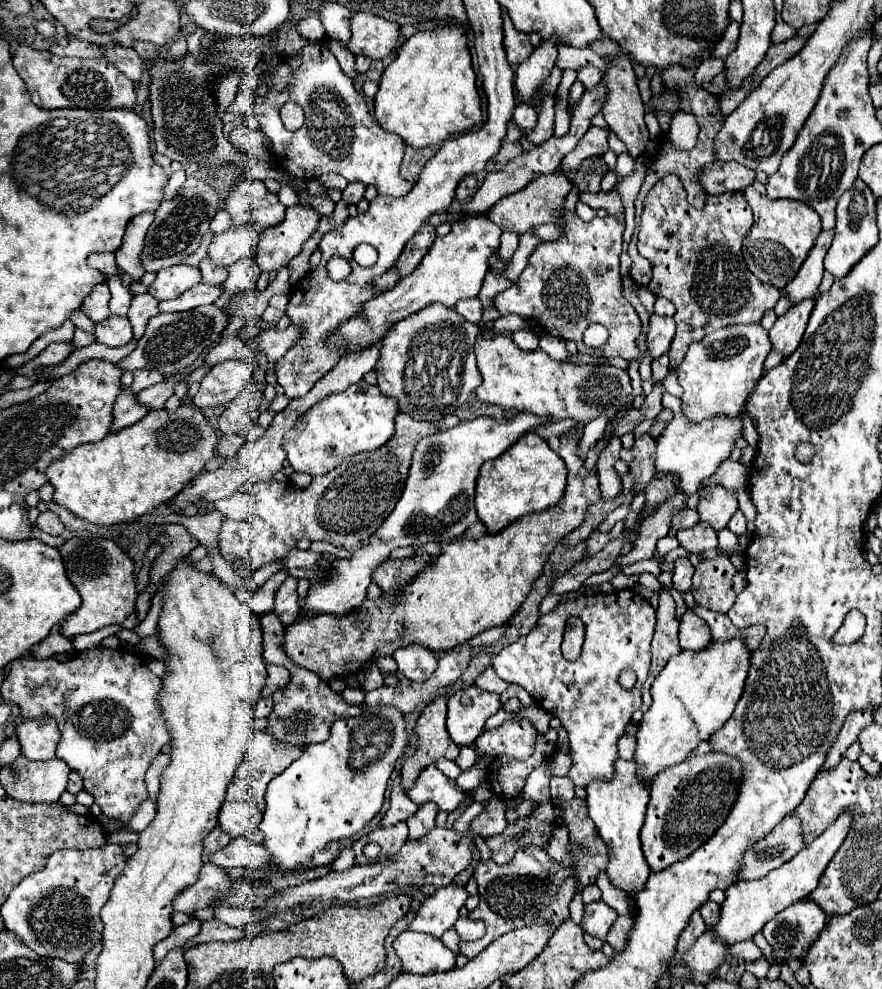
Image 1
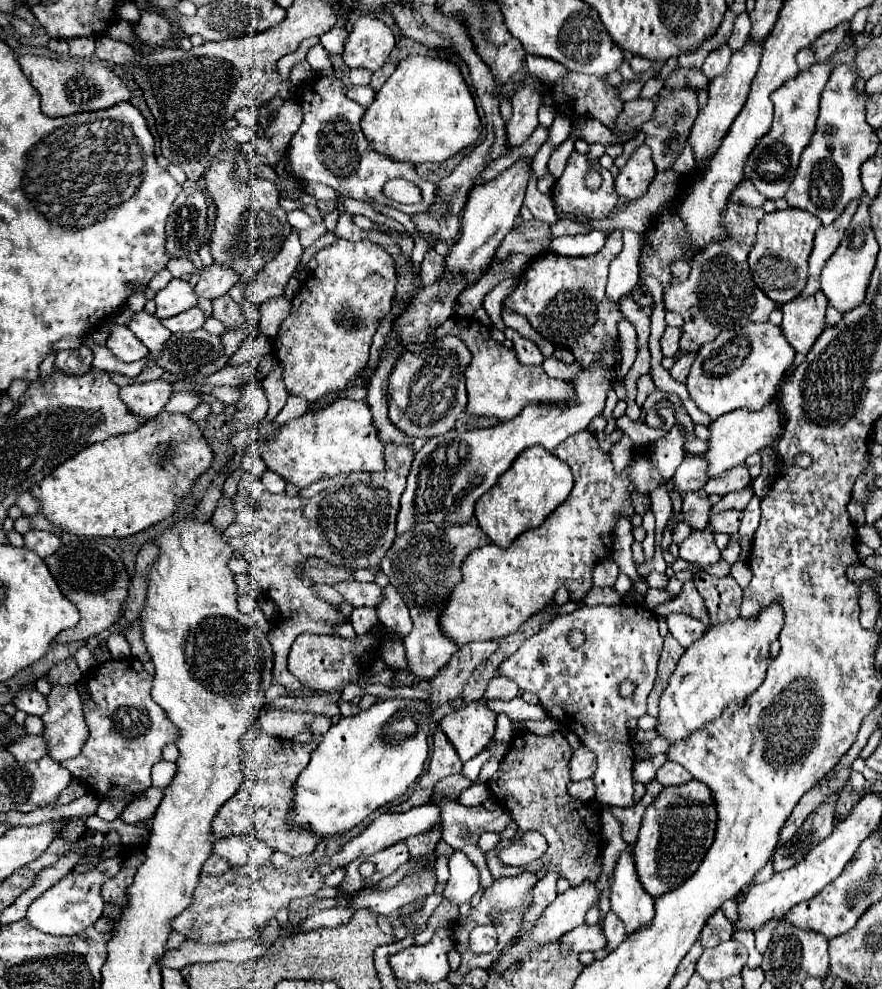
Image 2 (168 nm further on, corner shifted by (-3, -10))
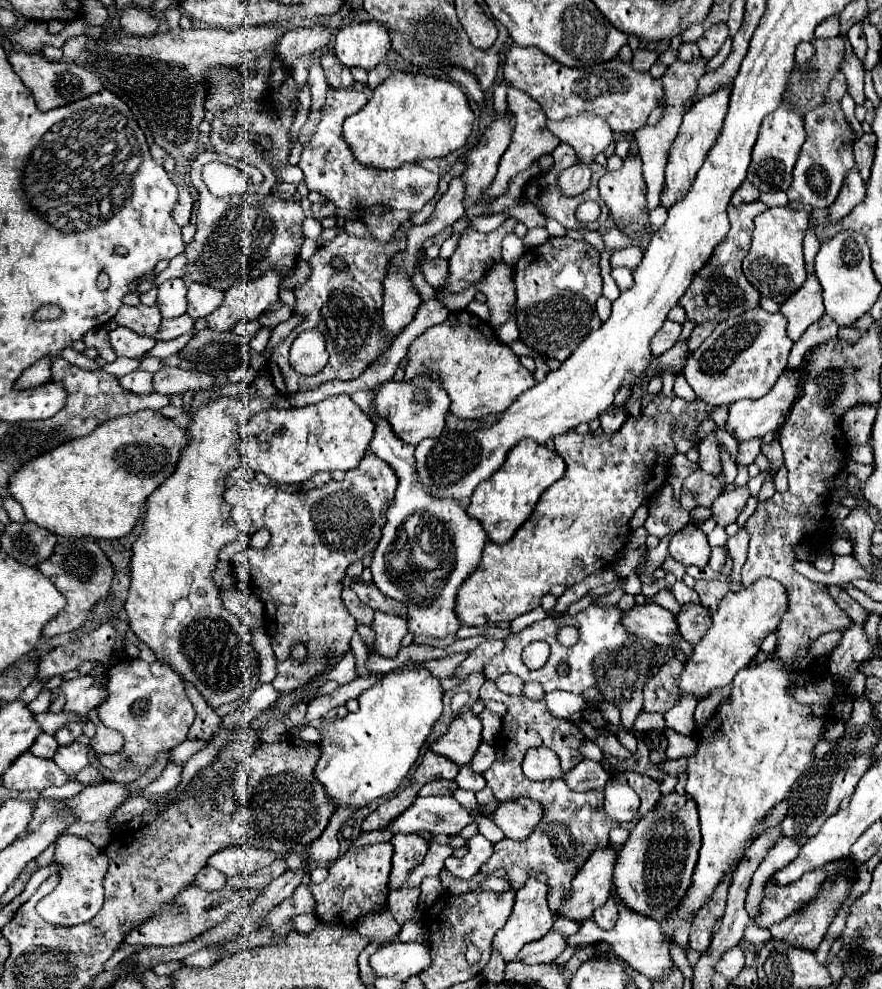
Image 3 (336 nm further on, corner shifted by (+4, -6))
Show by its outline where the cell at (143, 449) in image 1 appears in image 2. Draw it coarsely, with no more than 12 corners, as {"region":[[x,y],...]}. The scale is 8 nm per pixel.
{"region":[[162,411],[86,447],[30,493],[68,533],[168,519],[214,455]]}

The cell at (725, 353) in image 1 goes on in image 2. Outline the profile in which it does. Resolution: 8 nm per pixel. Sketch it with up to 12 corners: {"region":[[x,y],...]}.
{"region":[[750,323],[698,349],[686,387],[718,419],[758,411],[794,355]]}

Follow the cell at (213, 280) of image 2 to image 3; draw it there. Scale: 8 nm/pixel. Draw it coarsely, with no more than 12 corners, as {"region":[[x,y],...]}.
{"region":[[189,283],[187,315],[201,319],[223,301],[223,291]]}

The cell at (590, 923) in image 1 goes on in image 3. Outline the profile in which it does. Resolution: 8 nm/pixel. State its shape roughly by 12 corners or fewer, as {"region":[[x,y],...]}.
{"region":[[559,933],[531,941],[519,951],[525,965],[551,963],[565,951]]}

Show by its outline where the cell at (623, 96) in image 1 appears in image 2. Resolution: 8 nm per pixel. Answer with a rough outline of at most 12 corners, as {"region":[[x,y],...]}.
{"region":[[650,147],[632,151],[614,187],[618,195],[636,199],[646,193],[656,167]]}

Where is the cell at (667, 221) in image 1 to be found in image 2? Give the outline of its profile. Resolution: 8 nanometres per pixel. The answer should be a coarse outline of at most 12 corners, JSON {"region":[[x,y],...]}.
{"region":[[728,203],[728,237],[706,245],[664,289],[696,353],[782,305],[750,279],[762,207]]}

